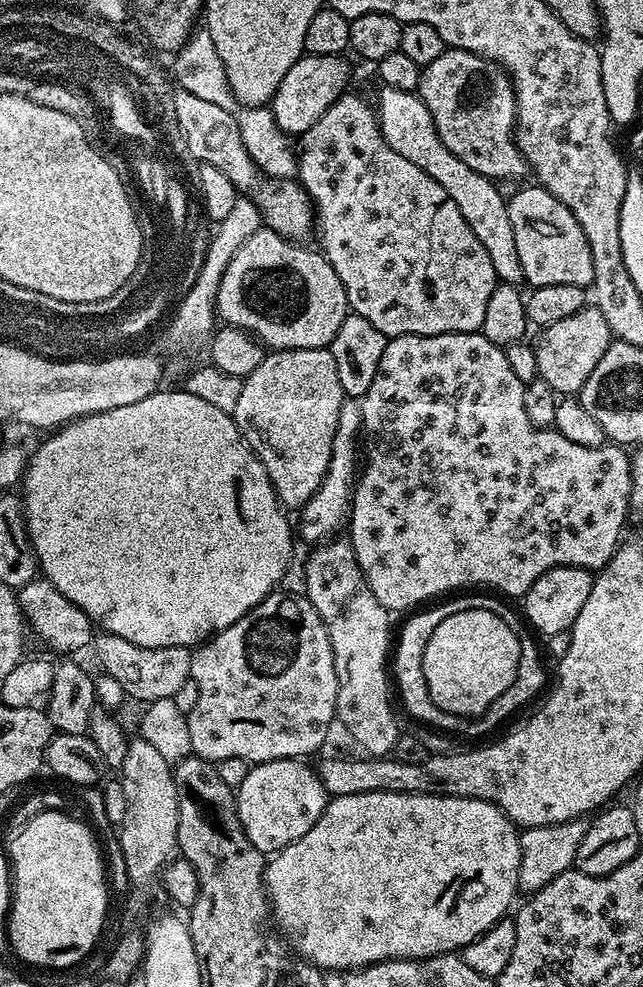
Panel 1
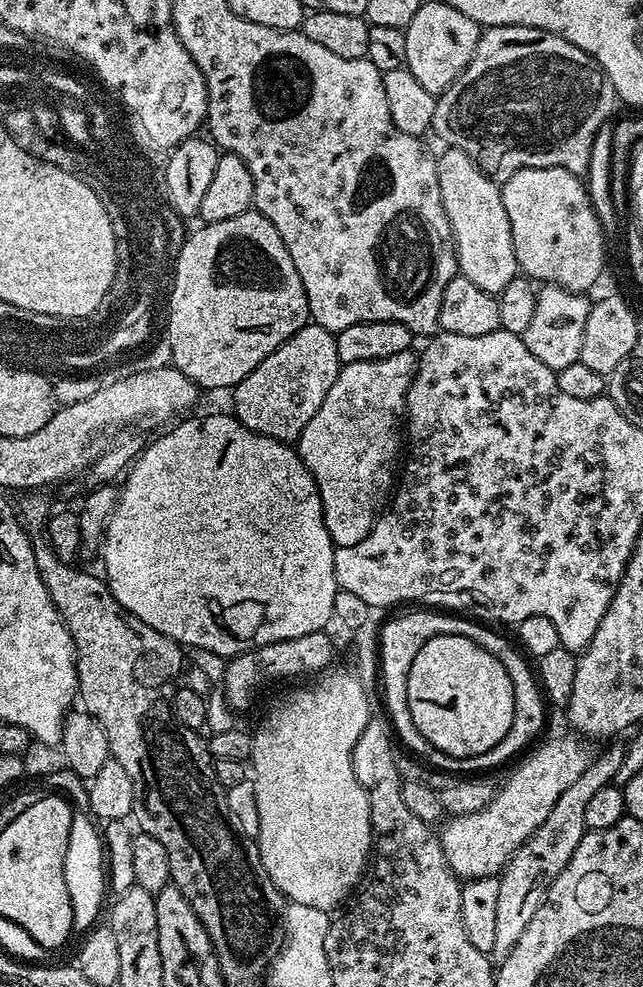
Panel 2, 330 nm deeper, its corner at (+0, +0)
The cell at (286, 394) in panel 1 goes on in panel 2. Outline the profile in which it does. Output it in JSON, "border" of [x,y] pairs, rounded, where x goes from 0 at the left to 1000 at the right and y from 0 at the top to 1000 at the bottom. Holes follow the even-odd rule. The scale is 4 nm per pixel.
{"border":[[[482,326],[463,334],[463,338],[439,347],[432,355],[420,358],[367,390],[359,398],[361,409],[367,412],[364,420],[390,438],[459,448],[470,436],[476,436],[476,428],[495,419],[495,411],[501,411],[513,391],[519,391],[530,372],[521,339]]]}

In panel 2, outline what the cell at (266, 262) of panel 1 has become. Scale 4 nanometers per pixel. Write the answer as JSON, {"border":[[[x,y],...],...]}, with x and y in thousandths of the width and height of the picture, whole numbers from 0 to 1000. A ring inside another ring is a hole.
{"border":[[[387,213],[345,225],[317,227],[300,239],[297,236],[275,259],[258,325],[267,329],[267,347],[258,352],[267,359],[266,368],[311,395],[365,394],[389,375],[477,330],[482,321],[476,294],[463,274],[457,274],[457,261],[445,253],[445,245],[426,233],[426,225],[406,215]]]}

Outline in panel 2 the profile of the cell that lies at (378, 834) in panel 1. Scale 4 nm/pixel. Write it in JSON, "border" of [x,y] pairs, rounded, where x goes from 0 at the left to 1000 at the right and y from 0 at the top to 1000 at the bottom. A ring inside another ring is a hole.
{"border":[[[882,745],[852,750],[848,754],[835,753],[798,780],[796,787],[784,795],[776,795],[757,819],[689,832],[691,840],[681,843],[684,857],[703,883],[717,893],[753,892],[773,887],[790,870],[818,854],[824,845],[849,833],[849,825],[862,821],[868,804],[876,804],[921,774],[924,762],[908,755],[913,753],[900,745]]]}

